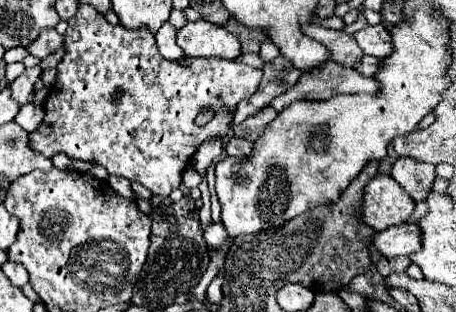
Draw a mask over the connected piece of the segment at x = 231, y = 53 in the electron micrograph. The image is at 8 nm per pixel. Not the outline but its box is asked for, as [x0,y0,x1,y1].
[177,20,241,60]

